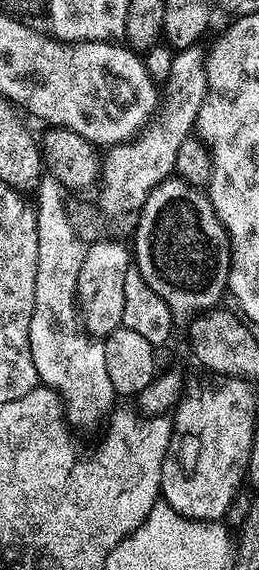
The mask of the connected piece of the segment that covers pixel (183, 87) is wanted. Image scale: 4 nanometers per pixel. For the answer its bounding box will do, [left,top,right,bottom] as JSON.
[89,59,207,241]

